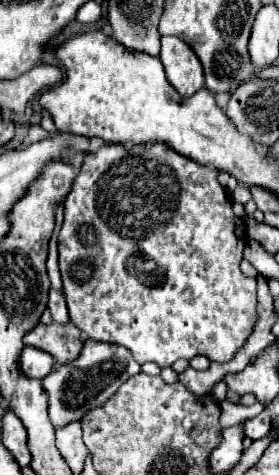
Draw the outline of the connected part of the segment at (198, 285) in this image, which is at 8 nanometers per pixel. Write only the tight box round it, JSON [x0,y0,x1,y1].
[57,144,257,368]

